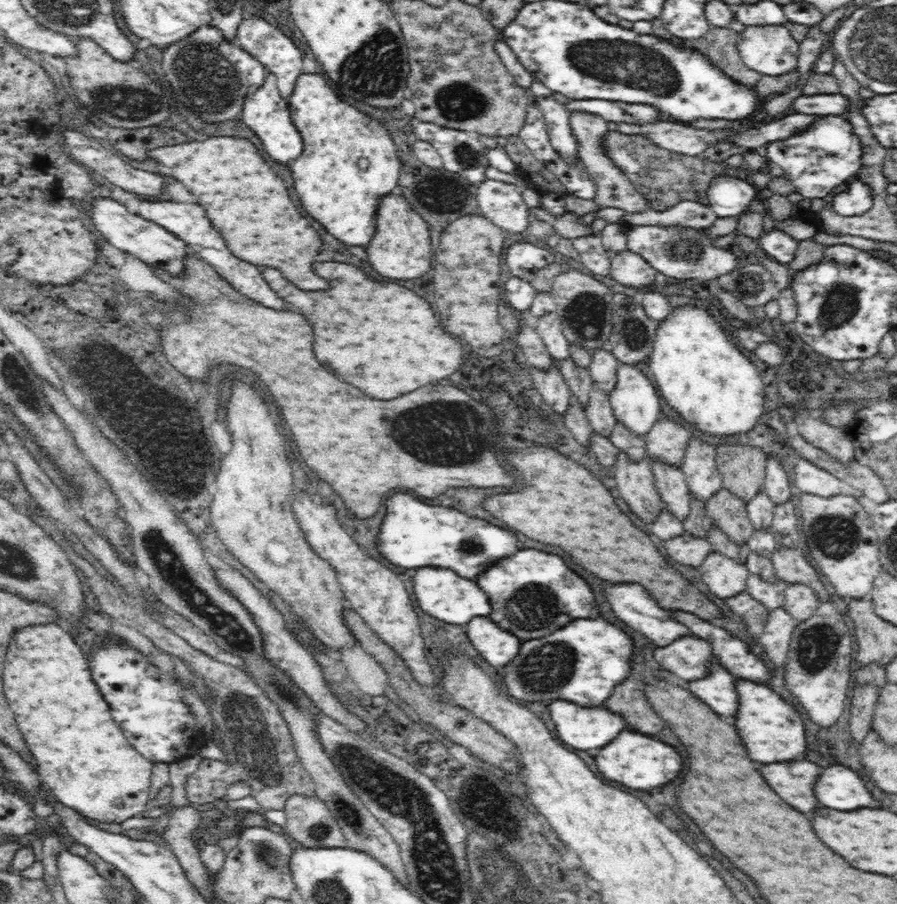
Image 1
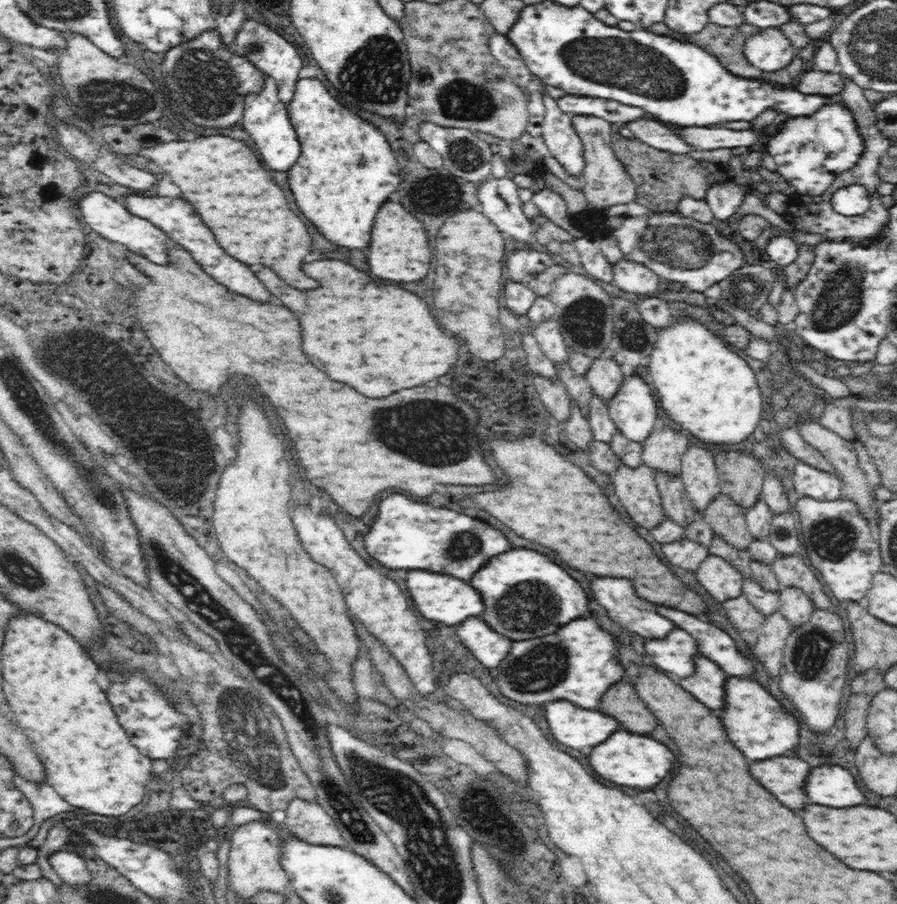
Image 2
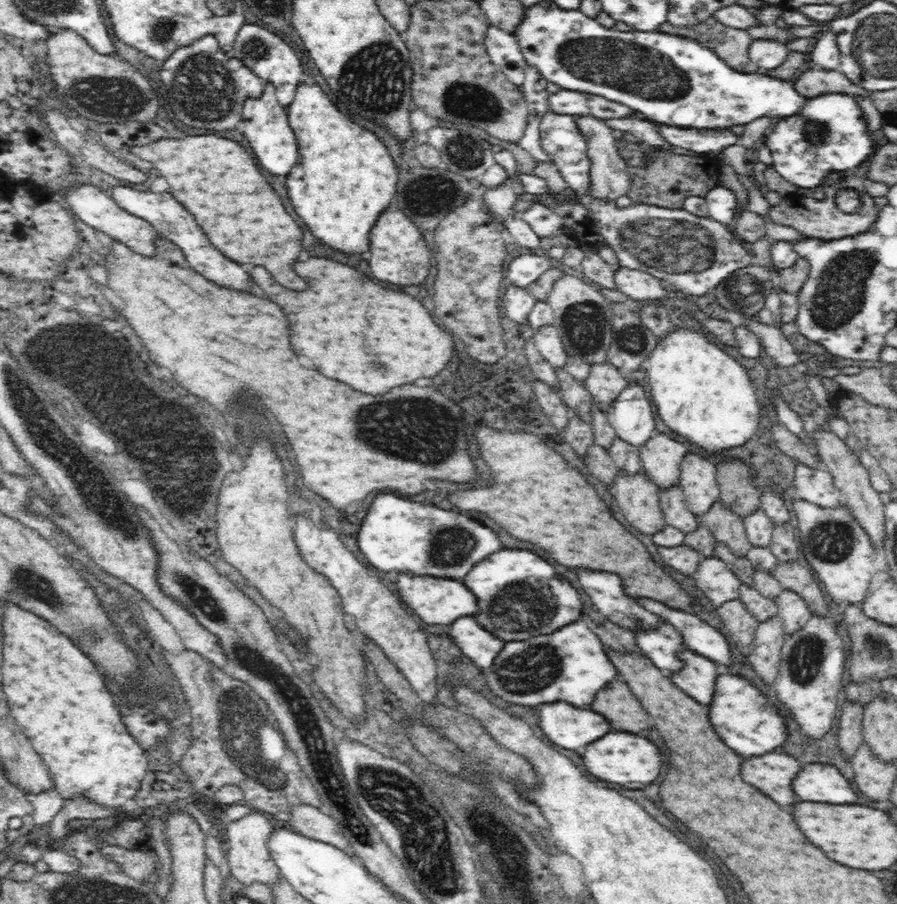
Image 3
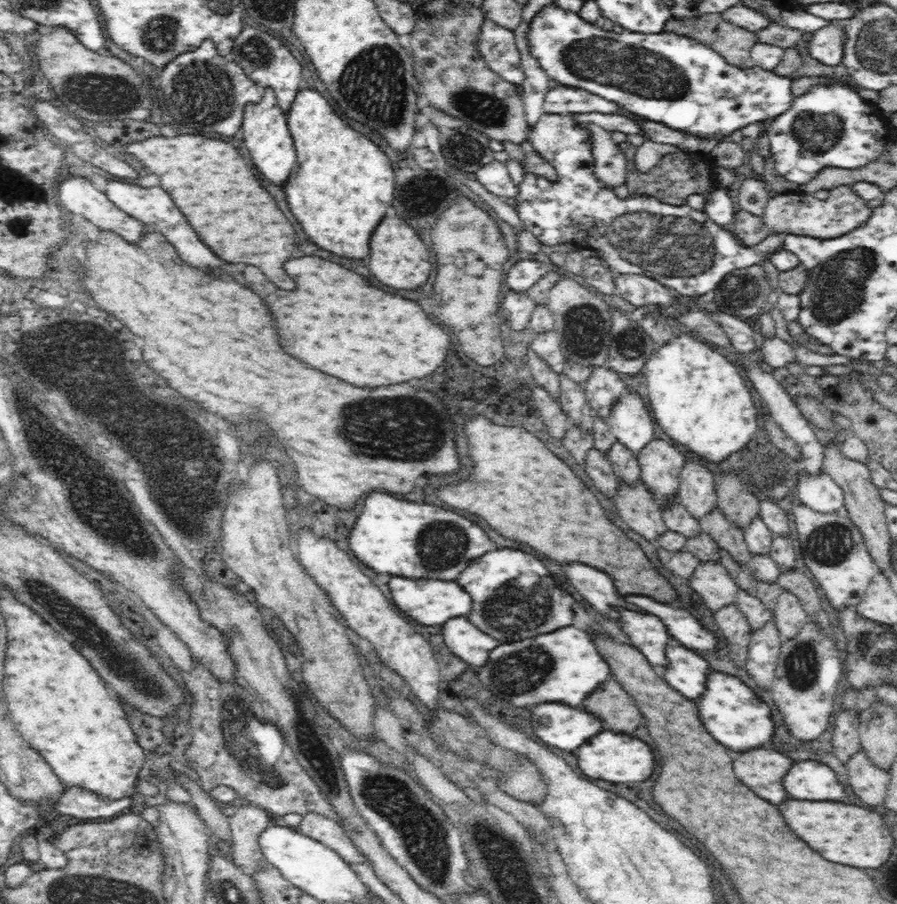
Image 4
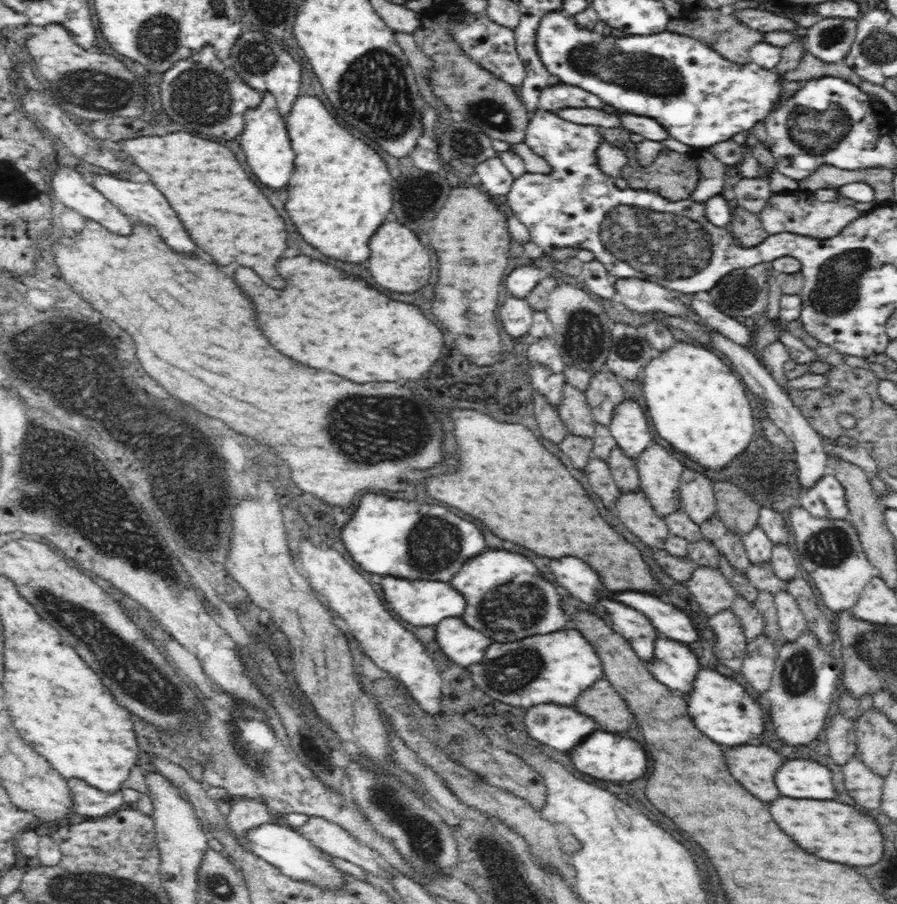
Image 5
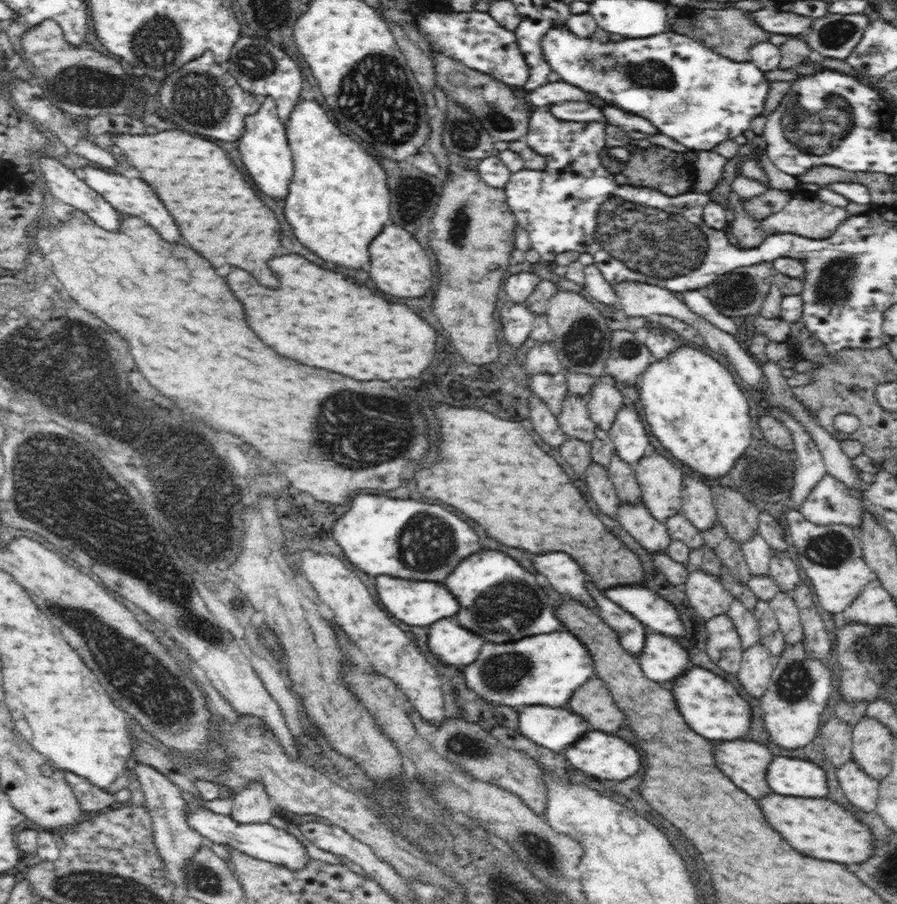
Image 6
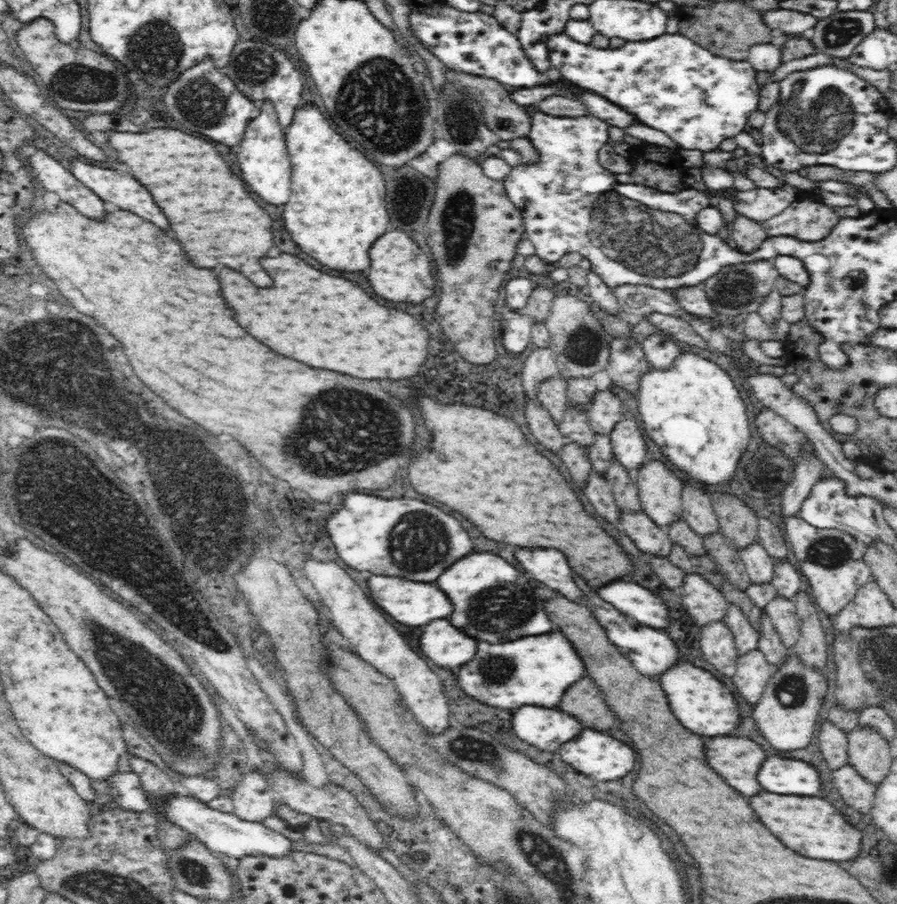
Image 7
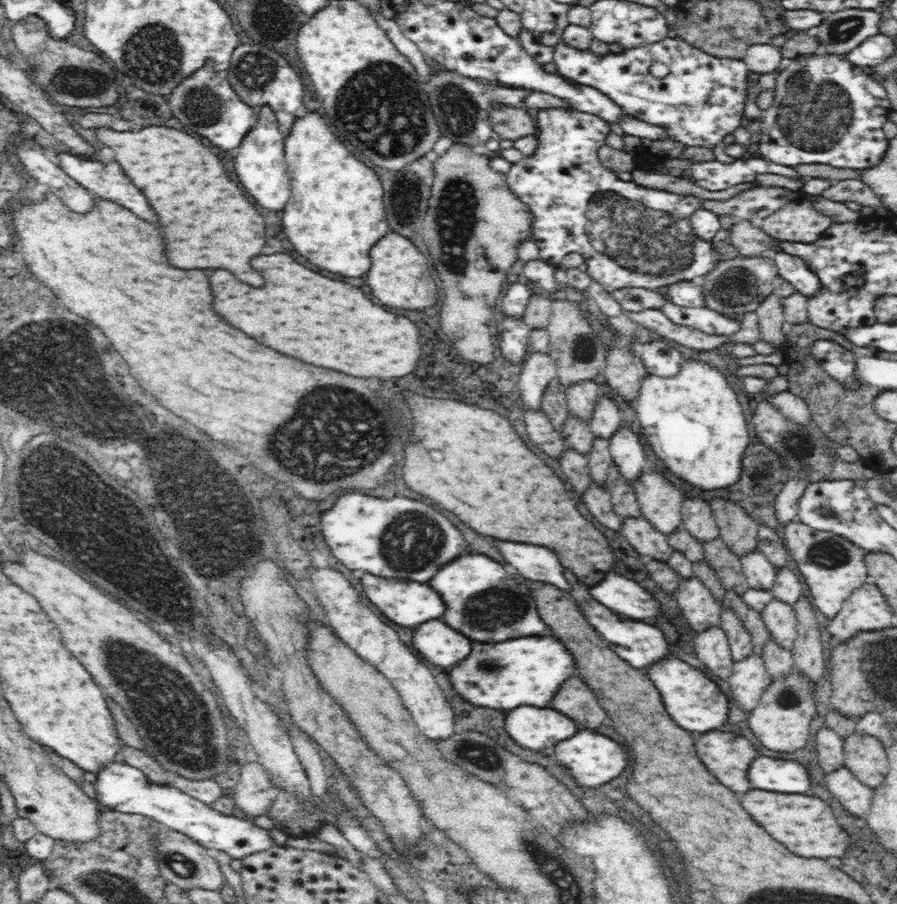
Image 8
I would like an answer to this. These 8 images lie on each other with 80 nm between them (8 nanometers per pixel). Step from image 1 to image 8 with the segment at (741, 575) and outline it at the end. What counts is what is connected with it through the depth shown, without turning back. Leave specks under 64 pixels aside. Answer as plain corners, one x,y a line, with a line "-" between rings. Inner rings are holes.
682,579
675,595
679,609
683,611
683,617
696,634
719,626
720,615
725,608
700,579

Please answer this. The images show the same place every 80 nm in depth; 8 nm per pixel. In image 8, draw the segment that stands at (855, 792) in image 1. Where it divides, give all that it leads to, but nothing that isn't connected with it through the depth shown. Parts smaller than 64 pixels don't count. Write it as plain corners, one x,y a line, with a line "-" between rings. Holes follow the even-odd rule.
759,756
751,762
749,770
748,780
752,788
786,794
806,794
810,790
810,775
806,766
794,760

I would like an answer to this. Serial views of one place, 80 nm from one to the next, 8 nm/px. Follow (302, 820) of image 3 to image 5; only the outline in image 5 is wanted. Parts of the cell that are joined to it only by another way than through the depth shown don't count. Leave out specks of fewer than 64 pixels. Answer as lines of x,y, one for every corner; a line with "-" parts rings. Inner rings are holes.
310,816
304,826
295,828
302,837
310,839
318,848
332,857
343,858
363,867
373,875
390,878
386,866
382,865
377,851
353,838
344,828
322,817

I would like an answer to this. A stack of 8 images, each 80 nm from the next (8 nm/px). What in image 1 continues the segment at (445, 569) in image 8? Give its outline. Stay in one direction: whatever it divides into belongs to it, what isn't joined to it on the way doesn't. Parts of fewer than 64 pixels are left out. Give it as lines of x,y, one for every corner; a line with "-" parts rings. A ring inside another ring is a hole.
520,550
512,558
501,558
490,570
480,574
476,582
490,598
492,612
488,618
520,640
548,636
574,618
590,618
596,608
590,586
560,556
540,550

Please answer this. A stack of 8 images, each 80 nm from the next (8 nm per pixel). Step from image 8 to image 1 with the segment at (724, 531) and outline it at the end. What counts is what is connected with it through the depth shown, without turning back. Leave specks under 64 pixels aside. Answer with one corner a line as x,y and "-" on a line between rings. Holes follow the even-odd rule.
718,446
716,462
722,475
722,487
746,502
762,490
767,454
754,446

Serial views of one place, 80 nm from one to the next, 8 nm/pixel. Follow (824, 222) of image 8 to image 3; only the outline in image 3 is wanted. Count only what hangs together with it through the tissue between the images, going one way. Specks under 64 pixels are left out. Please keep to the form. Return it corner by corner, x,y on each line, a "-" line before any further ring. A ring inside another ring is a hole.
872,156
868,160
864,160
857,168
850,169
847,173
841,173
840,180
836,180
832,186
822,188
825,193
824,200
815,200
812,197
803,196
785,197
782,200
782,204
776,204
776,206
772,206
769,209
768,215
772,219
772,222
774,224
792,227
798,233
804,235
804,237
826,241
836,240
846,236
856,236
862,234
862,232
866,232
878,220
878,212
880,212
880,207
874,203
874,198
870,197
864,190
866,184
870,182
866,176
866,171
870,166
871,160
-
844,188
853,188
860,193
862,208
856,214
844,214
836,208
835,199
838,190
844,190

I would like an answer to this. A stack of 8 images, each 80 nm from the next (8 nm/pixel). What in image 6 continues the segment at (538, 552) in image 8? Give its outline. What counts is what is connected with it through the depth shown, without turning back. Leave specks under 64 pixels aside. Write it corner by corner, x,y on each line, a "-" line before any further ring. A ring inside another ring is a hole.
548,552
530,556
532,568
542,575
565,598
592,604
590,593
584,588
586,574
564,552

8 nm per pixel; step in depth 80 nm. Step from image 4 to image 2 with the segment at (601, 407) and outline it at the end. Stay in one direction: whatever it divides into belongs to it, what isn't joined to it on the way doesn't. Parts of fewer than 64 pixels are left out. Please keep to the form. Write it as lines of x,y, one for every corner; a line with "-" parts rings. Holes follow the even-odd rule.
605,353
593,359
586,377
594,396
599,396
608,403
610,398
616,396
625,375
626,370

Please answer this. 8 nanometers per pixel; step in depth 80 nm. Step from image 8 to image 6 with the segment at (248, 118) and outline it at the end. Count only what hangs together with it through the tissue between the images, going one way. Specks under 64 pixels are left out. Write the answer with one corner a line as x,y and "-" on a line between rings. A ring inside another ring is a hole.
210,52
166,78
160,92
160,102
184,132
210,136
222,142
236,142
244,134
246,116
258,112
261,100
260,96
246,92
229,72
222,70

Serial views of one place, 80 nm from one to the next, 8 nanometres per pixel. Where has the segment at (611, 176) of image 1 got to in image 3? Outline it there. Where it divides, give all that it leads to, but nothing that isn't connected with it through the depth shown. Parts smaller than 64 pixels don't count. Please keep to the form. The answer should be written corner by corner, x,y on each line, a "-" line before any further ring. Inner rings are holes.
582,116
582,118
575,118
575,121
586,139
587,155
591,164
589,196
597,200
609,200
609,202
612,202
612,200
618,200
618,202
623,199
628,200
631,178
627,171
627,162
618,152
618,141
614,139
612,129
594,116

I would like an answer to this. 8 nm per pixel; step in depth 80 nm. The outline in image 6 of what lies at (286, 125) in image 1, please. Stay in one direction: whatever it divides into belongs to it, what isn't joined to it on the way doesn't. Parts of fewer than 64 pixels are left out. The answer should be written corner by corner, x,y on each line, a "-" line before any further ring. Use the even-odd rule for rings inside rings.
265,97
261,100
258,112
250,114
246,118
244,134
238,140
240,156
242,156
248,176
252,178
252,182
256,184
256,188
260,192
264,192
266,196
276,198
276,200
288,196
288,192
284,192
284,190
288,190
288,184
292,182
292,152
288,148
284,128
277,113
275,100
272,97

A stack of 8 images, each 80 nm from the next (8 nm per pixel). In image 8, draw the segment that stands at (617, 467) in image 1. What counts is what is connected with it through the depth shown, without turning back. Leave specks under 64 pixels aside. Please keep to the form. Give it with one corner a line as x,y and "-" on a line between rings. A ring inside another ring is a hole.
622,517
620,530
634,550
642,557
667,562
673,553
668,535
658,532
644,517

